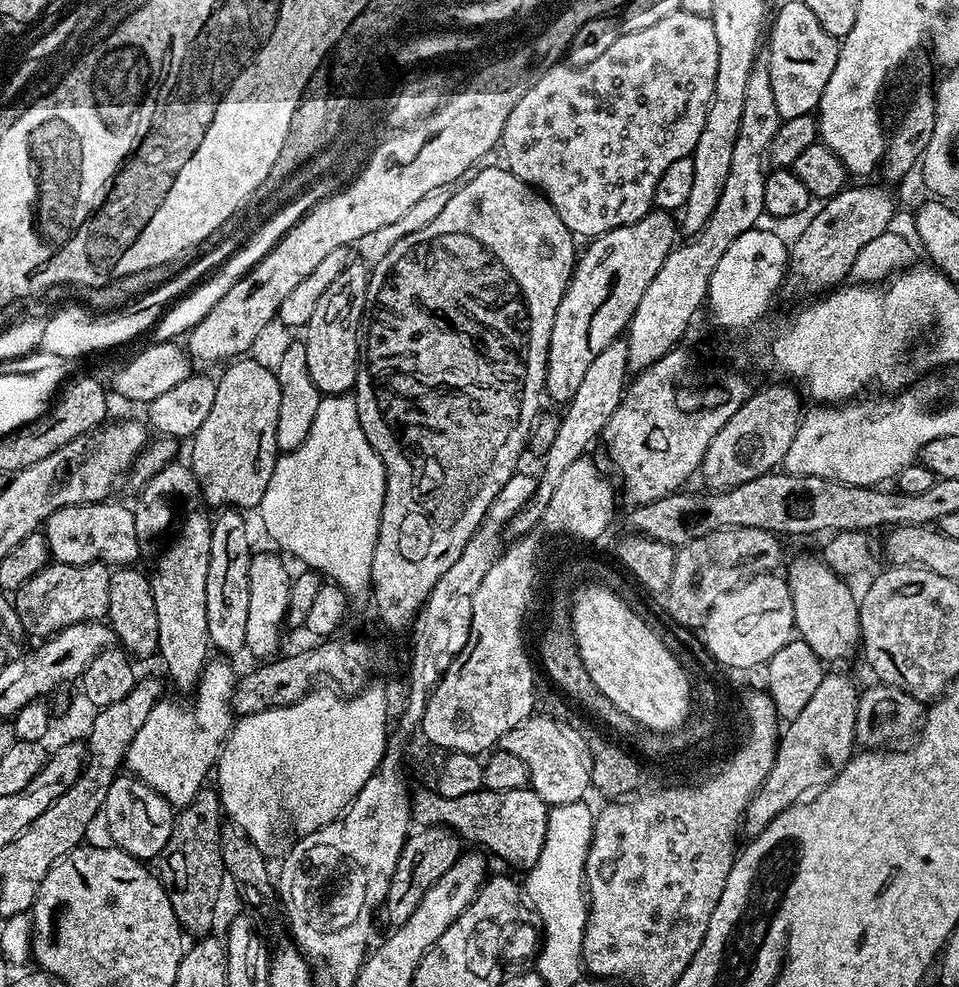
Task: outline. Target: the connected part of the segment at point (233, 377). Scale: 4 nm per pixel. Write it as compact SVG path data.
M236 358L227 365L228 368L216 380L214 390L214 407L202 426L198 426L196 435L191 437L192 460L190 467L196 475L200 494L205 505L216 510L235 508L237 510L259 509L262 494L266 494L266 486L270 486L270 474L274 474L274 466L278 449L276 446L276 427L278 426L278 401L282 394L278 390L278 378L271 367L259 364L249 358Z

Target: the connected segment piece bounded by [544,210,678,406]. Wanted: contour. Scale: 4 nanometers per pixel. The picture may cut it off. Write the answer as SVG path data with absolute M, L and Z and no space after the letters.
M653 210L647 212L642 218L638 218L638 222L630 222L626 226L618 226L614 230L610 230L606 234L595 237L591 241L592 244L588 249L581 251L578 256L578 263L572 269L572 277L568 283L566 294L562 298L562 302L558 306L558 314L554 314L554 330L550 330L550 346L548 347L548 369L544 375L544 392L553 400L554 403L560 404L559 406L567 405L570 398L574 398L574 390L578 390L578 386L582 383L582 377L586 374L586 369L590 366L590 362L594 362L594 358L598 358L598 354L602 354L602 350L606 350L606 346L610 346L610 342L621 339L622 333L627 329L628 324L631 322L632 315L635 312L635 307L642 299L642 294L646 291L646 286L649 286L653 281L654 276L662 268L663 262L666 261L668 255L671 254L674 245L677 243L676 228L678 232L678 224L676 224L671 215L667 212Z

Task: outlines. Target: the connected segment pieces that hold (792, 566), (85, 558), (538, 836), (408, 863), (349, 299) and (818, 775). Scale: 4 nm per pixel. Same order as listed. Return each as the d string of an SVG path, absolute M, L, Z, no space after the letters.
M796 556L792 561L789 559L788 572L786 579L790 598L794 602L794 622L796 623L795 631L799 639L805 640L818 654L821 660L831 662L831 660L844 660L847 656L857 655L858 645L860 644L860 605L858 596L852 593L852 588L845 577L840 576L823 558L816 556Z
M109 498L89 504L68 504L54 510L42 525L48 539L48 551L57 564L82 566L83 564L107 564L109 566L132 566L142 556L138 530L134 526L134 511L124 504L115 504Z
M531 786L518 790L502 790L490 792L481 790L475 796L463 796L454 801L456 808L465 808L468 812L484 812L484 844L483 847L489 853L493 852L500 860L505 860L512 868L529 870L538 862L542 854L543 843L546 842L547 818L550 809L549 804L538 795Z
M428 827L432 828L424 828L421 832L413 831L409 835L398 858L398 866L390 878L388 893L382 905L382 912L388 915L389 925L395 926L406 922L406 918L414 913L419 902L422 901L422 894L426 894L426 890L430 890L430 886L434 886L434 882L438 882L438 878L442 878L442 874L450 870L450 866L454 866L462 851L459 838L448 829L451 827Z
M349 263L342 274L326 286L326 294L318 298L318 306L314 306L314 314L310 314L310 322L302 336L306 346L306 367L310 369L310 378L314 378L314 386L318 386L323 395L342 396L355 389L362 347L358 333L364 318L369 275L369 269L363 263Z
M825 671L822 683L810 697L810 703L802 710L802 714L787 721L778 740L774 766L744 812L742 828L745 833L748 831L749 837L766 830L766 826L770 826L770 822L774 822L782 810L801 803L809 794L830 783L848 765L856 744L859 701L858 687L846 673Z

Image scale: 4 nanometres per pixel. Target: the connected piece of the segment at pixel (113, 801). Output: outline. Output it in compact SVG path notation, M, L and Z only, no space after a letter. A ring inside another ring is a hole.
M131 774L117 775L106 794L102 809L102 821L108 827L108 836L112 839L109 841L126 854L145 862L155 861L159 857L170 838L173 819L174 809L166 802L166 798Z

